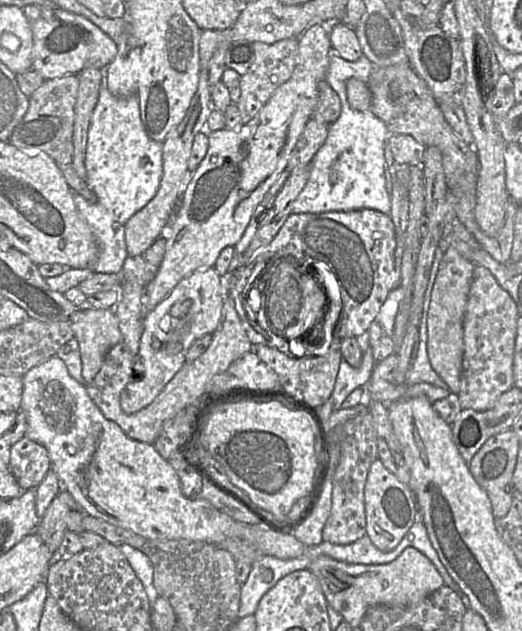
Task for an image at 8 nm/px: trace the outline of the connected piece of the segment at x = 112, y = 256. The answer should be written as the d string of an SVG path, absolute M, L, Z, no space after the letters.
M103 76L98 101L90 118L84 159L86 184L97 196L97 201L91 203L73 192L74 205L96 238L98 255L89 268L67 269L58 276L45 278L51 289L63 294L95 272L121 275L128 256L125 224L155 196L159 188L163 171L162 148L163 142L151 140L143 127L138 97L115 97L109 92Z

